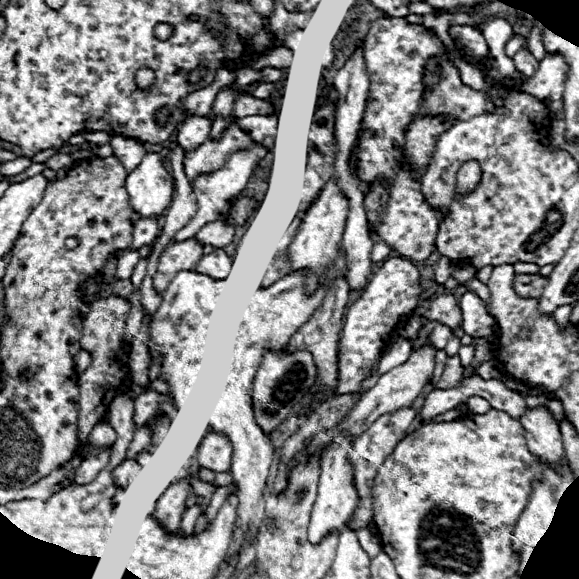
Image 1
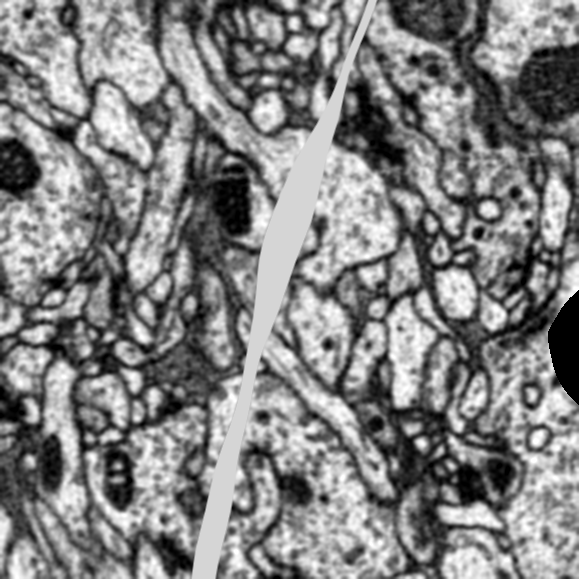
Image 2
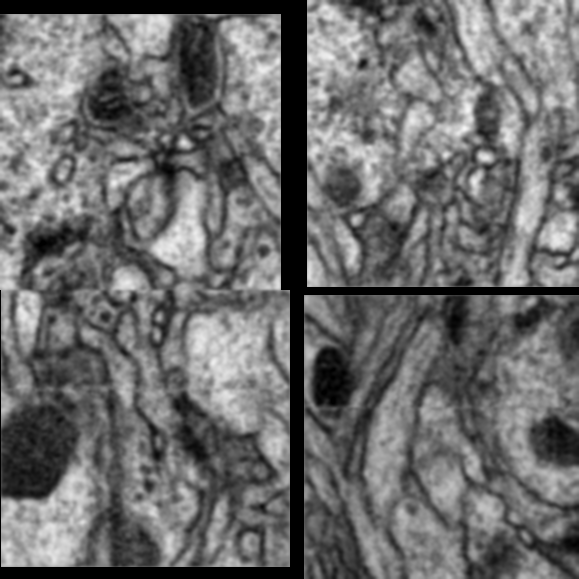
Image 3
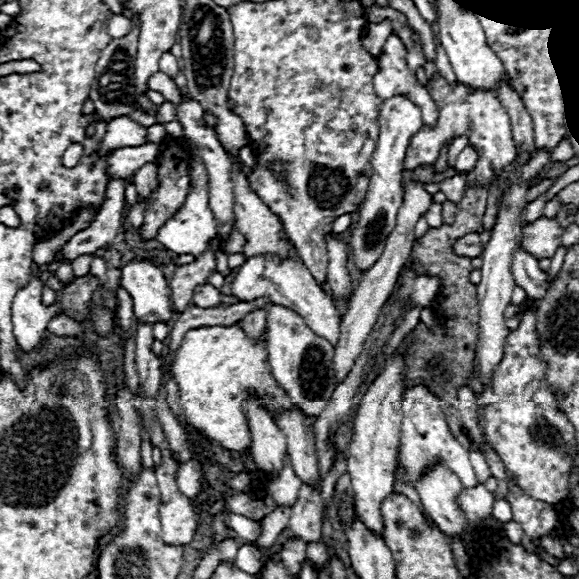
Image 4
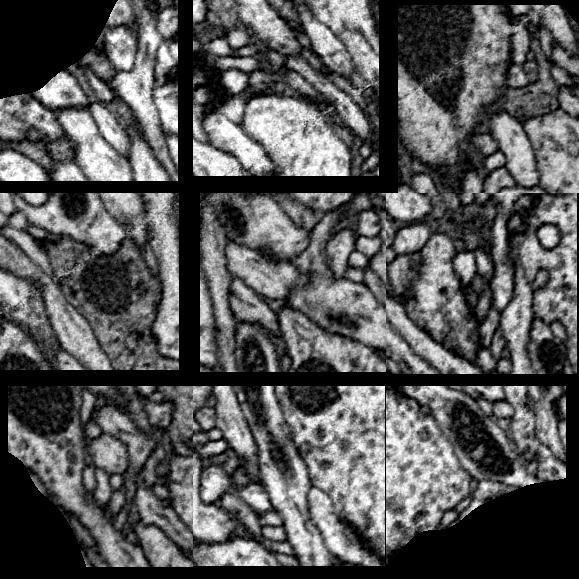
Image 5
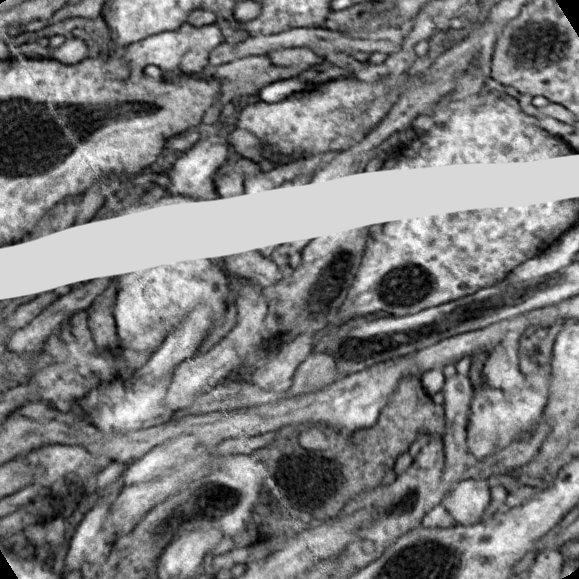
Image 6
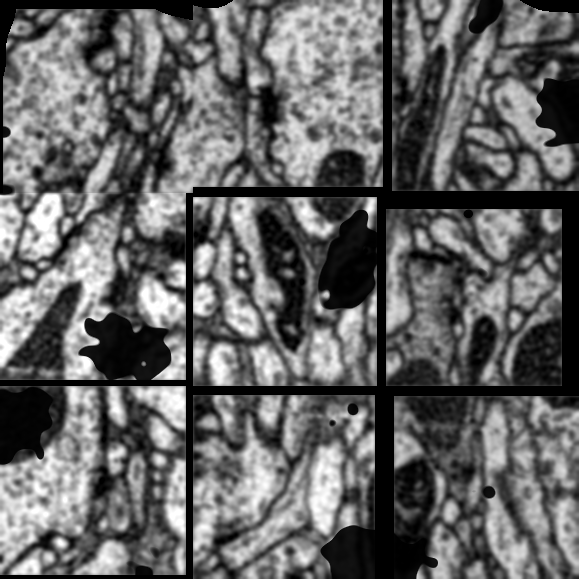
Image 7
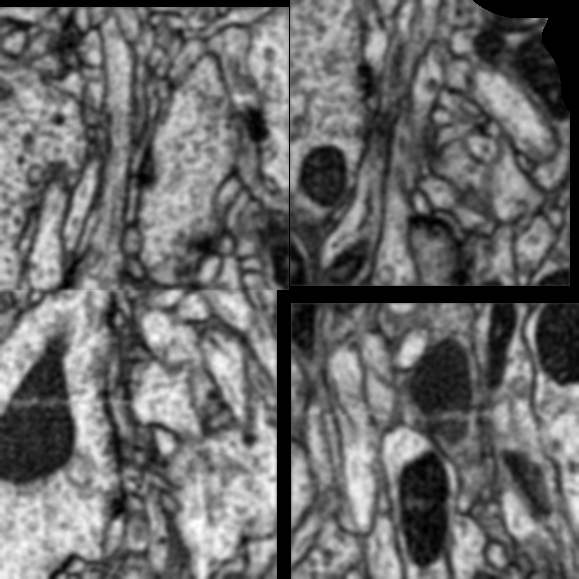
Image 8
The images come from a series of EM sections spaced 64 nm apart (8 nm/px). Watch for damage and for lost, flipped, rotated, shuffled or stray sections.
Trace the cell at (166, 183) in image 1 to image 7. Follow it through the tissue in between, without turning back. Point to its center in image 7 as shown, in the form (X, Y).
(161, 310)

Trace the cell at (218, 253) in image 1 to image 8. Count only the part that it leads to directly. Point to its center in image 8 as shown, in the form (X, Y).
(165, 294)

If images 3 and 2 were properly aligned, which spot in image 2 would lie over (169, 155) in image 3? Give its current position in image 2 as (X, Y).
(435, 429)

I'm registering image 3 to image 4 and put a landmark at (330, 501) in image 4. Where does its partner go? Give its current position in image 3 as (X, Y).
(344, 506)

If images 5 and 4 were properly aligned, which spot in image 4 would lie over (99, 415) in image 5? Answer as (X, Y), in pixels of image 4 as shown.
(531, 278)

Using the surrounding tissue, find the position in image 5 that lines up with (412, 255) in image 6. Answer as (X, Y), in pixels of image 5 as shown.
(344, 395)

